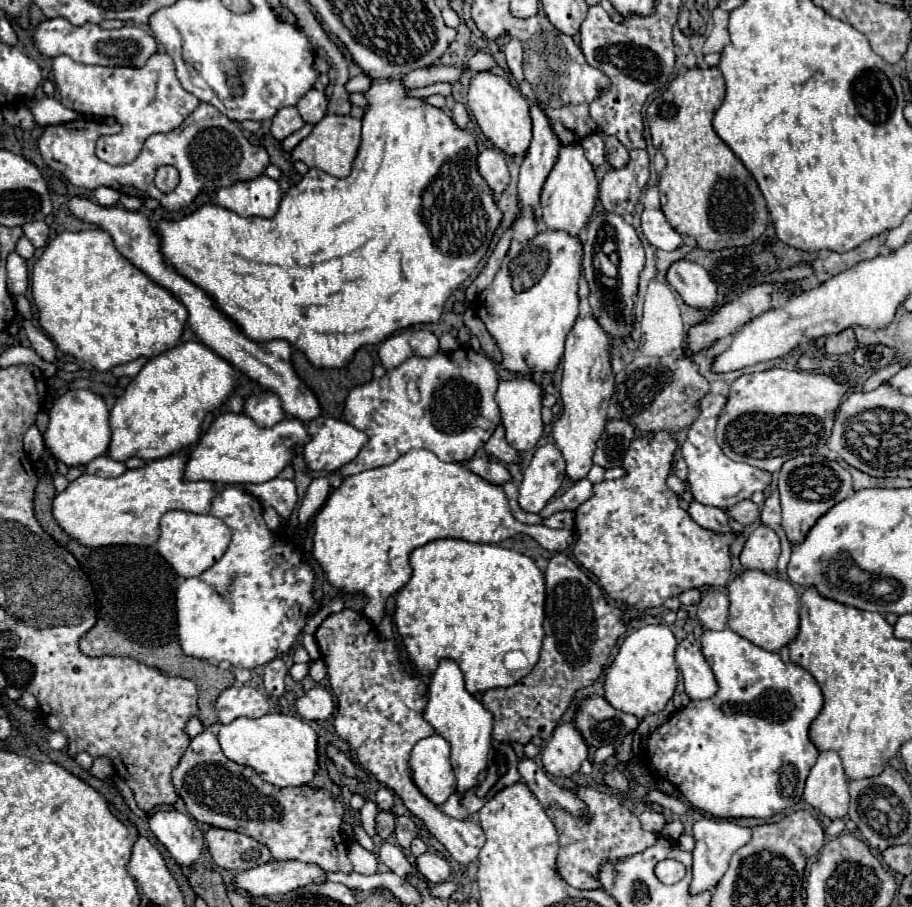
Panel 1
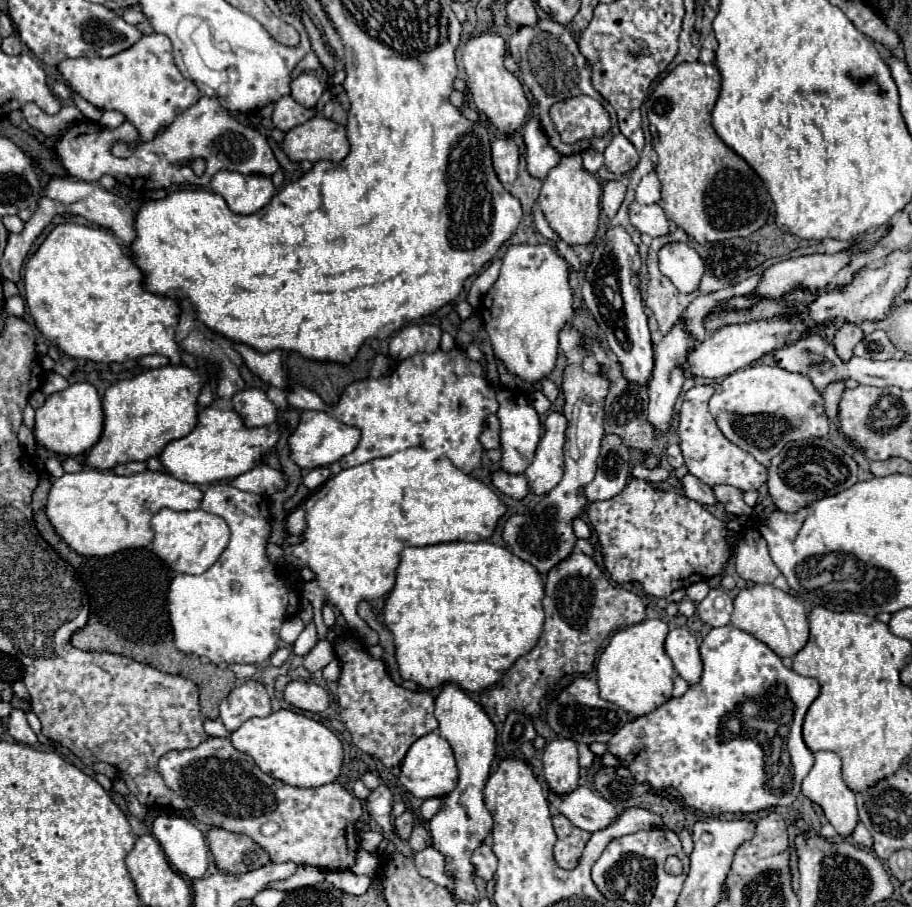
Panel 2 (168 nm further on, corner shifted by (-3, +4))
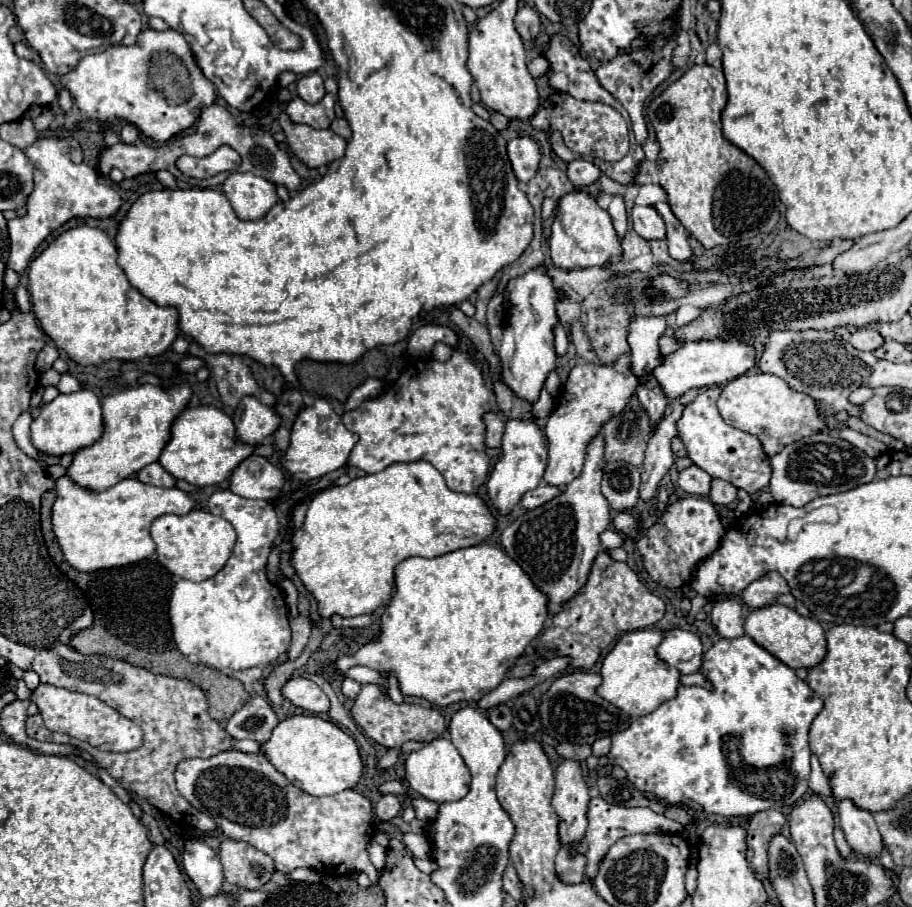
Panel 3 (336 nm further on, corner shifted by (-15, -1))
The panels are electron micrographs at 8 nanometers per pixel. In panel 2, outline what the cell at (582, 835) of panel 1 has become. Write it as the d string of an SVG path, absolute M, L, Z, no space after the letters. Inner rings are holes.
M562 813L552 817L554 831L558 835L558 841L554 845L554 857L556 863L562 869L574 869L582 857L582 851L590 839L592 833L574 827Z

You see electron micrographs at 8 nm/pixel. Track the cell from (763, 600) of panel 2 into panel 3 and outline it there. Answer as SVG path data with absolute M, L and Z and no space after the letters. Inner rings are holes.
M772 604L772 606L766 606L766 608L752 610L746 618L744 630L758 646L768 650L772 656L776 656L780 662L784 662L792 670L814 668L826 656L824 628L816 620L804 618L796 610L790 610L782 604Z

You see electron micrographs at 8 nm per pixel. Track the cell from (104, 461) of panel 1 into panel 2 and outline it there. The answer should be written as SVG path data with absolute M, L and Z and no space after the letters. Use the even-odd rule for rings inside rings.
M124 463L124 465L116 465L114 473L116 475L134 475L146 469L146 463Z

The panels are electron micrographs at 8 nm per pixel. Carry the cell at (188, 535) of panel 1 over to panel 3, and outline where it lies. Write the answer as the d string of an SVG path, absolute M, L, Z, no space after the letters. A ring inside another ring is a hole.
M192 510L184 516L164 514L152 522L150 534L156 544L160 564L164 564L164 568L168 568L168 572L174 576L192 582L202 582L222 570L236 544L236 532L232 524L220 516L210 514L208 510Z

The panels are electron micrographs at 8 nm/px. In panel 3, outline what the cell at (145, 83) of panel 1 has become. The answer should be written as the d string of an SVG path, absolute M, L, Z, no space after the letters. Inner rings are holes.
M146 29L140 32L136 44L132 46L116 44L108 46L104 52L88 54L76 64L72 72L60 76L60 82L64 88L70 90L76 106L88 120L96 120L100 124L124 120L136 126L146 138L152 138L154 142L166 142L178 132L190 128L200 112L216 100L214 84L194 64L192 50L188 48L184 36L173 29ZM158 50L168 50L176 54L184 60L188 68L184 68L184 64L180 64L176 56L156 56L156 60L152 60L152 88L156 90L152 90L148 86L148 56ZM188 70L192 84L188 84ZM162 92L172 102L168 102Z

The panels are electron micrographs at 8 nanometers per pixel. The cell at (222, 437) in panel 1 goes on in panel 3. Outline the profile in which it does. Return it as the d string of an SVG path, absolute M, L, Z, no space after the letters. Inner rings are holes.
M212 406L184 408L170 426L170 440L166 442L158 462L160 466L178 480L186 480L194 486L220 484L234 468L254 452L254 446L246 446L236 440L236 428L228 414Z

